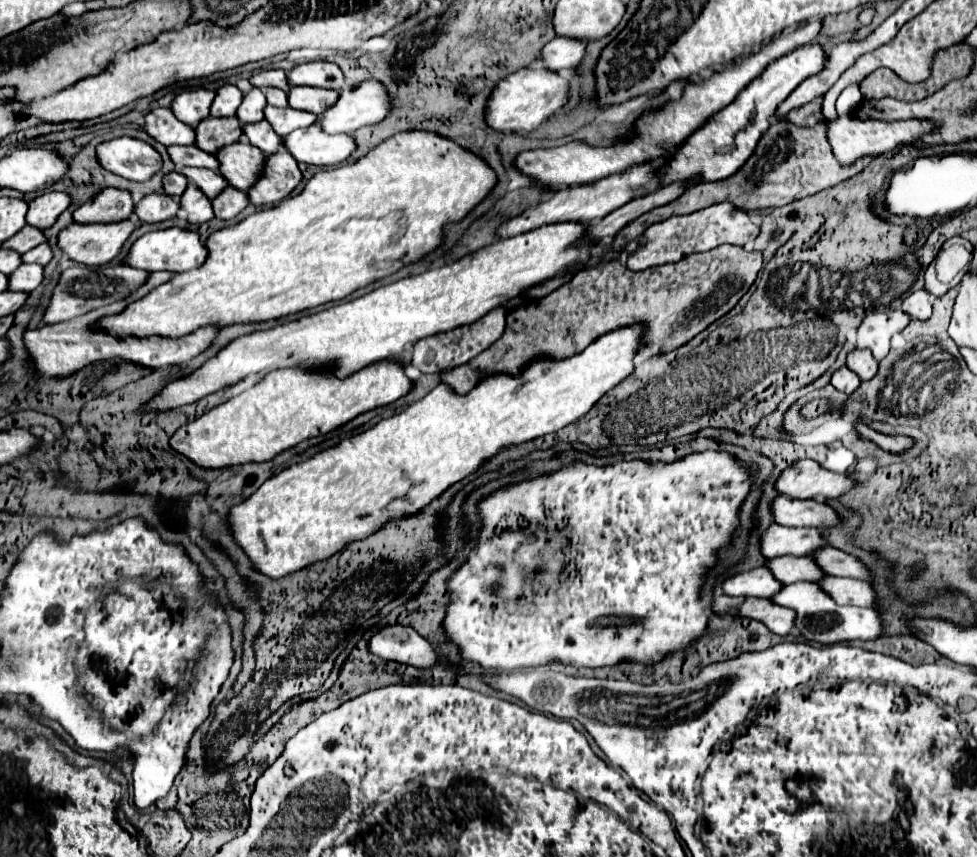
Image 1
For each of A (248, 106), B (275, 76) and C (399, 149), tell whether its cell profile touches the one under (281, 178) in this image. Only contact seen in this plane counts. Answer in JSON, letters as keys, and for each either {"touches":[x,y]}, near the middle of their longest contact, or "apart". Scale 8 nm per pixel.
{"A":"apart","B":"apart","C":{"touches":[276,203]}}

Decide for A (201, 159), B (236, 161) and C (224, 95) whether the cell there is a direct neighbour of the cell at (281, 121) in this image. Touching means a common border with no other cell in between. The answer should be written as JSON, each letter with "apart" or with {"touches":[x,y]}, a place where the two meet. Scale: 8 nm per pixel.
{"A":"apart","B":"apart","C":"apart"}

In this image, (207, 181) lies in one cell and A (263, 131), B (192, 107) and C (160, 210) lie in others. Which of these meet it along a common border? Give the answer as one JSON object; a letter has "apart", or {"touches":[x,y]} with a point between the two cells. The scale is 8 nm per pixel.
{"A":"apart","B":"apart","C":"apart"}

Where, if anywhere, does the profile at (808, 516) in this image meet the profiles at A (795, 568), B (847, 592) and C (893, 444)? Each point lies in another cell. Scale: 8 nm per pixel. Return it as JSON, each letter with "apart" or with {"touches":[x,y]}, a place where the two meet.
{"A":"apart","B":"apart","C":"apart"}

